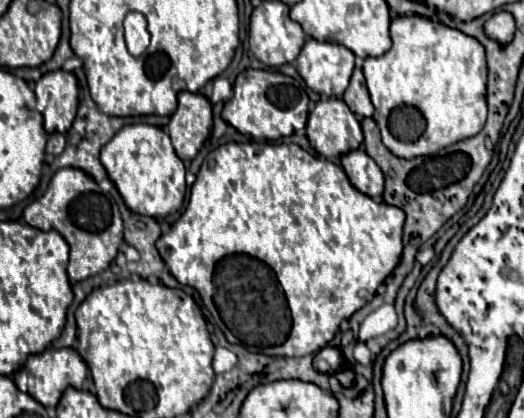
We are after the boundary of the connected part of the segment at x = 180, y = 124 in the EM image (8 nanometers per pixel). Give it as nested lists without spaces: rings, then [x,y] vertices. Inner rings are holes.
[[[181,91],[179,107],[167,125],[175,153],[187,161],[195,159],[213,127],[211,103],[201,93]]]

